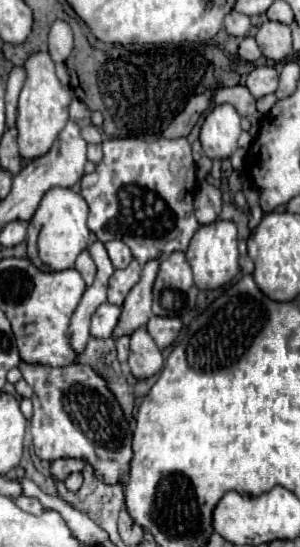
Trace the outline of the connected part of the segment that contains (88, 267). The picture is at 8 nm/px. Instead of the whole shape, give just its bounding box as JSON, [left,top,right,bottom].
[76,251,96,285]

